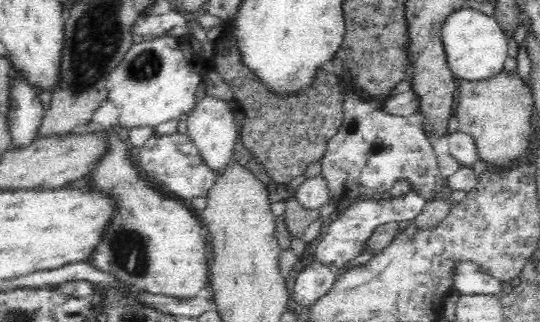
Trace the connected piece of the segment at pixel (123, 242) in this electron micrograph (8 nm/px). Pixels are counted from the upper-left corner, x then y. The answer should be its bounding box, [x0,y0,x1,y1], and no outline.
[80,121,209,300]

